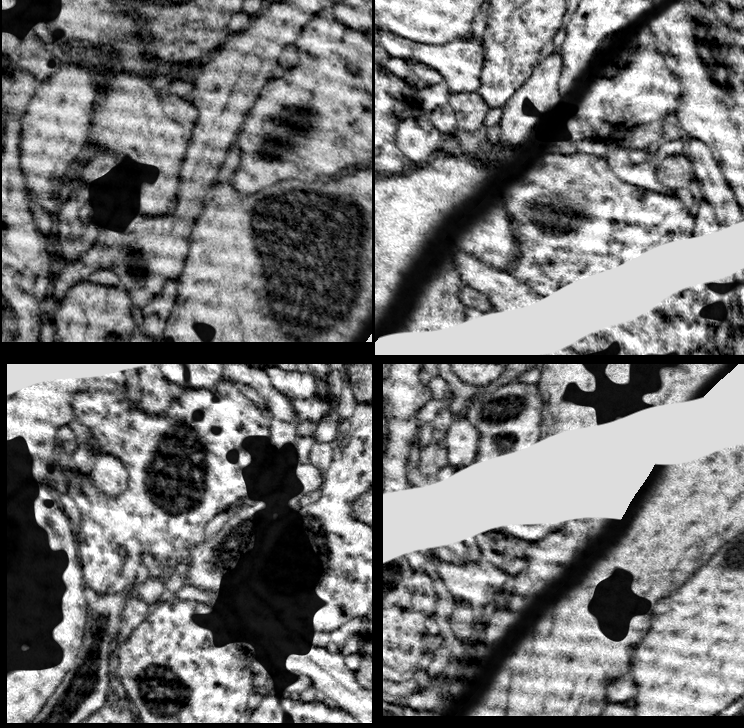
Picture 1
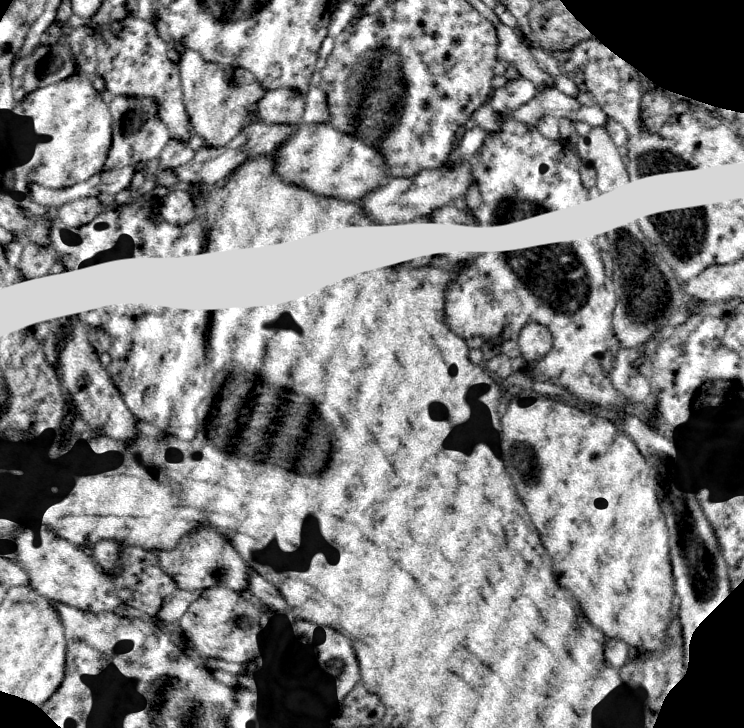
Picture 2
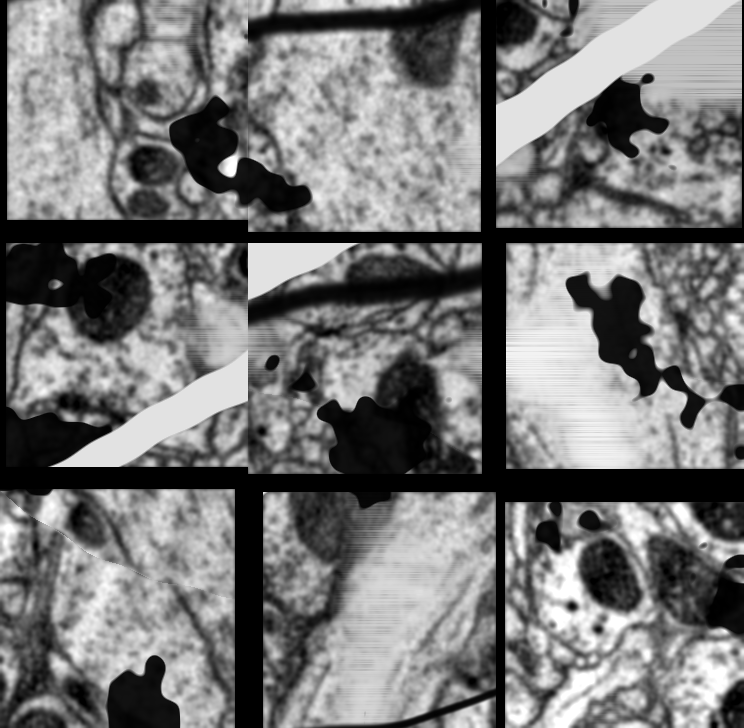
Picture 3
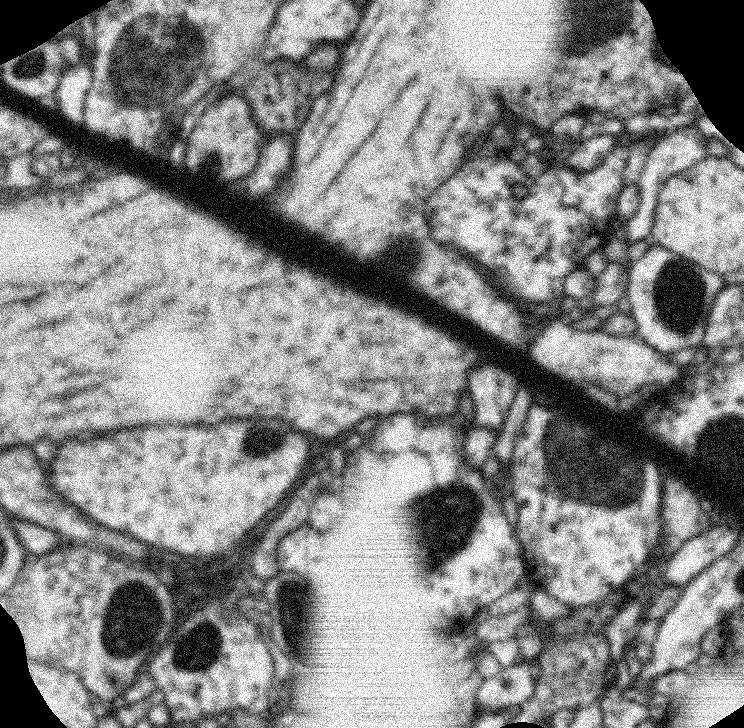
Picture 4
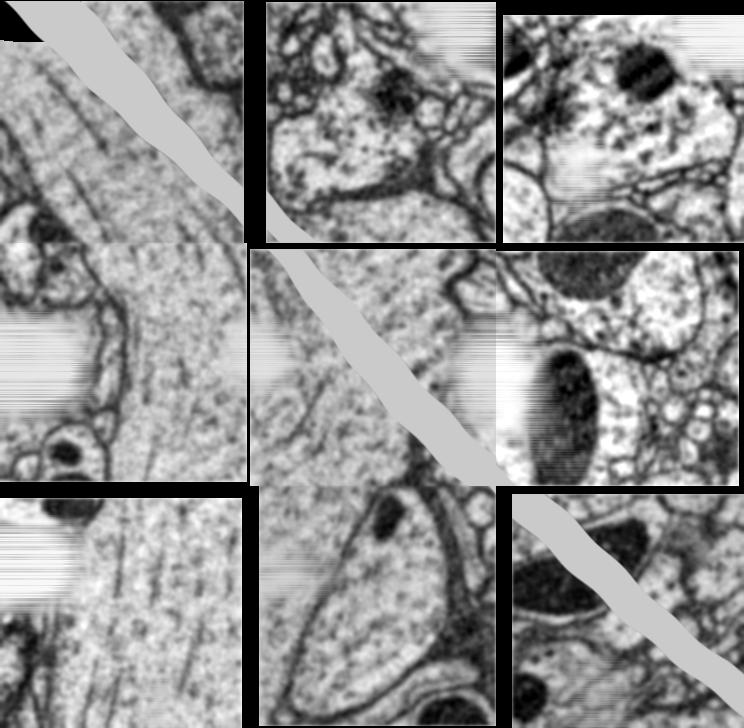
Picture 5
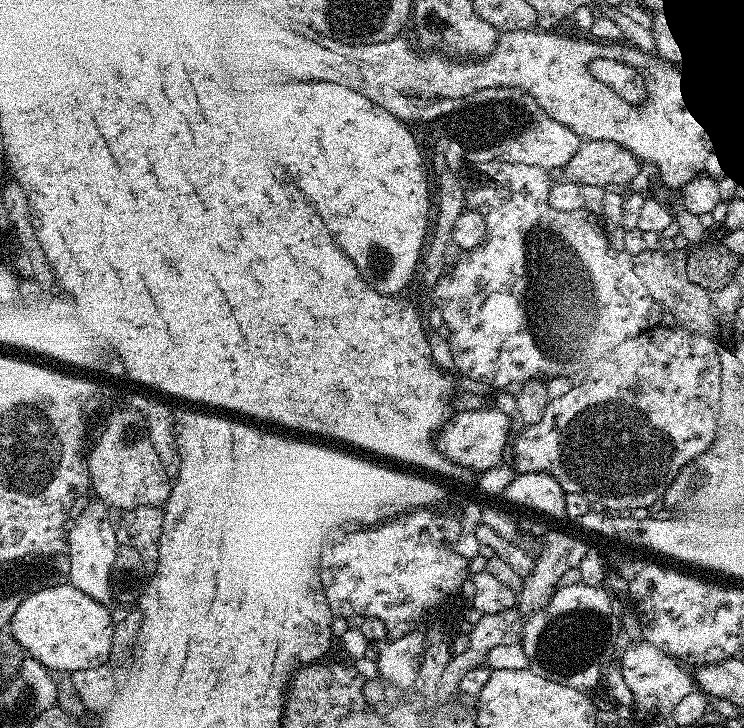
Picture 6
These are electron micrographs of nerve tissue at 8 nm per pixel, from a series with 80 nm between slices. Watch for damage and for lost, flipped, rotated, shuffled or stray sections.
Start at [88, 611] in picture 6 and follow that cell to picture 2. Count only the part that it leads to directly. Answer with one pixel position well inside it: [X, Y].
[30, 653]

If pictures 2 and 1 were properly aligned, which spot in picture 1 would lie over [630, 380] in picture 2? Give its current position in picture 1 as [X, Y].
[135, 598]

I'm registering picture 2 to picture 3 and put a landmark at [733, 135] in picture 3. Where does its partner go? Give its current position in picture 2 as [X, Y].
[106, 372]

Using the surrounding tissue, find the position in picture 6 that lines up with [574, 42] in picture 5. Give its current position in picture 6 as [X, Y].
[651, 627]

